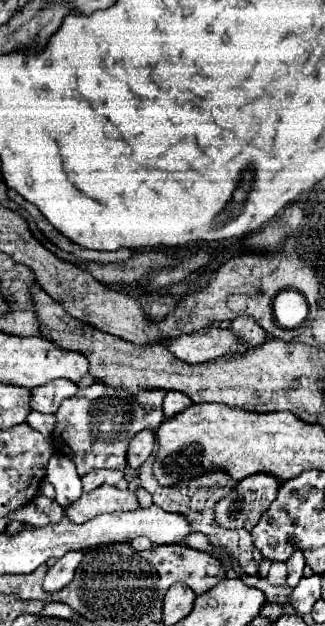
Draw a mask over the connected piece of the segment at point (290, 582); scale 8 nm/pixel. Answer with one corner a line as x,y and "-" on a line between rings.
294,551
294,555
290,557
290,561
286,563
288,567
288,579
286,579
286,585
288,587
296,587
300,577
302,577
302,569
304,569
304,559
302,559
302,553
300,551

